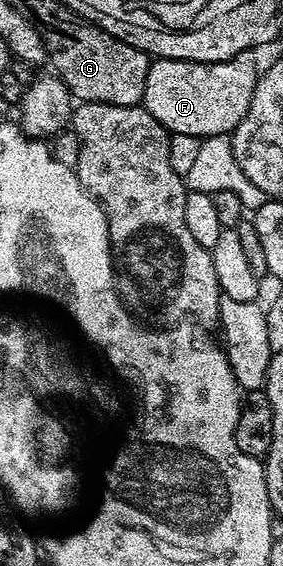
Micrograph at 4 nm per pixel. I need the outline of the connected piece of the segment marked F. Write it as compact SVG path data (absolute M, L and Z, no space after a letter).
M241 51L236 58L219 63L155 58L149 67L142 105L146 111L152 113L156 121L160 121L162 127L175 136L184 135L196 137L195 139L216 135L229 136L240 125L240 121L244 121L252 105L252 97L260 74L260 66L258 67L254 57L256 57L254 51Z

